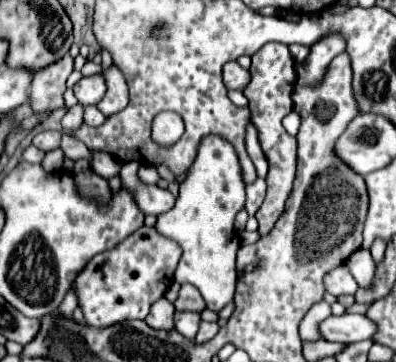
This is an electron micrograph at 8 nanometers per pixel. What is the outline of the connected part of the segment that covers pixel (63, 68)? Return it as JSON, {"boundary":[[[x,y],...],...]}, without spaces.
{"boundary":[[[68,53],[61,58],[61,62],[55,62],[53,66],[47,66],[47,70],[39,70],[33,76],[31,92],[27,98],[33,112],[57,110],[57,108],[65,106],[65,102],[63,102],[65,82],[73,70],[74,59]]]}

